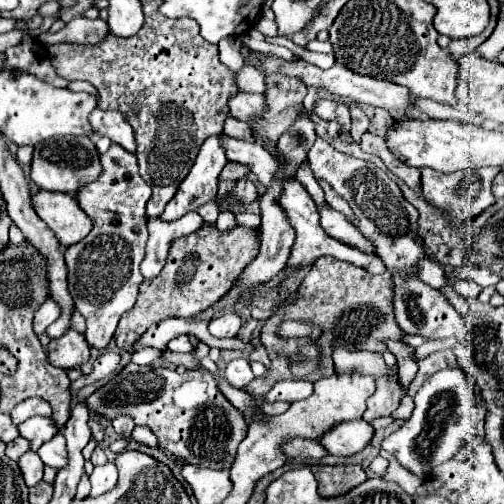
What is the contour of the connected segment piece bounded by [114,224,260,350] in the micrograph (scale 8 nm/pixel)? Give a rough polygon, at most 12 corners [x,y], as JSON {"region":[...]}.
{"region":[[204,224],[140,284],[114,342],[214,306],[256,258],[258,236]]}

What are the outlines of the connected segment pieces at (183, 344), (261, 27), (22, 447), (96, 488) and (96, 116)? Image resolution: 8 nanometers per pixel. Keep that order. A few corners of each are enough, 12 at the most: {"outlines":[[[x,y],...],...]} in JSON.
{"outlines":[[[178,336],[168,343],[168,348],[174,352],[190,354],[194,346],[188,336]],[[270,8],[260,10],[254,28],[274,36],[276,24]],[[22,436],[6,446],[6,456],[18,460],[30,450],[28,440]],[[114,463],[96,466],[89,476],[89,497],[115,487],[118,471]],[[94,108],[88,120],[98,136],[108,136],[136,152],[134,132],[120,112]]]}

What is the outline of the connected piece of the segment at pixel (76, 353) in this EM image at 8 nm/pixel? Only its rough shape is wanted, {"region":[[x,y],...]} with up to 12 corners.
{"region":[[68,328],[48,344],[50,364],[64,370],[88,362],[86,338]]}

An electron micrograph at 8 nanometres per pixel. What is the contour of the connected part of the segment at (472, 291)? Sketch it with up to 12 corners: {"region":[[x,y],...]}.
{"region":[[475,282],[448,283],[466,299],[477,298],[482,288]]}

